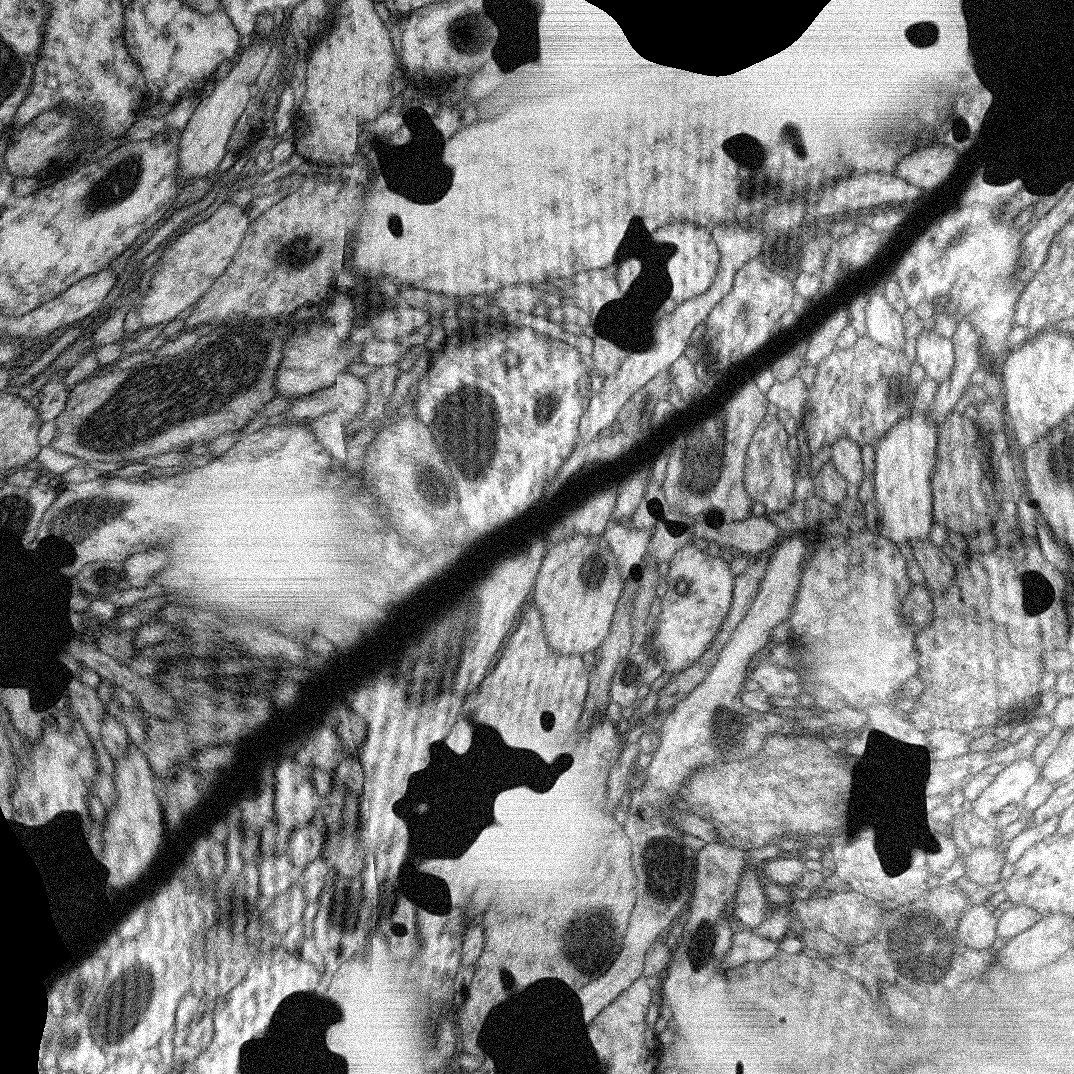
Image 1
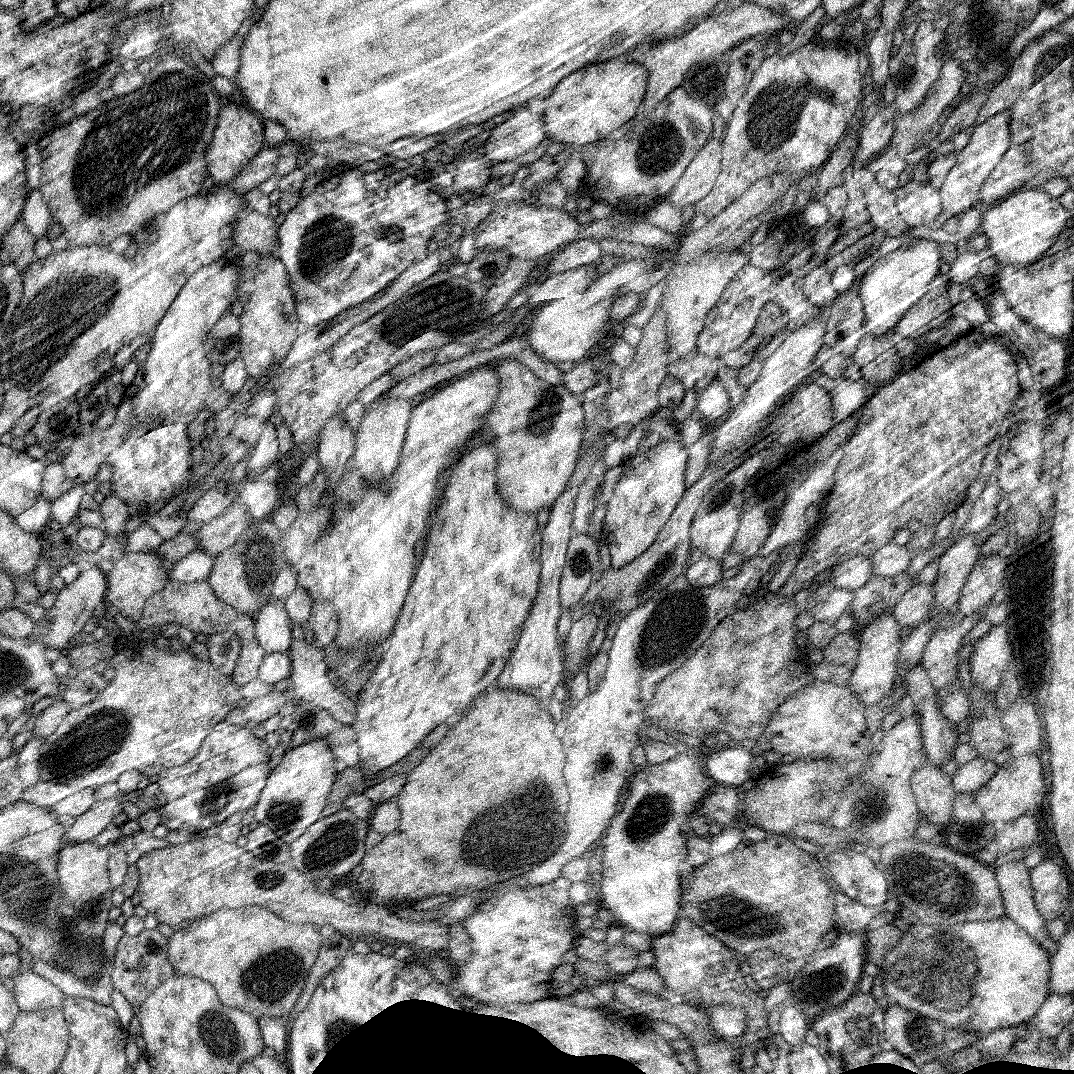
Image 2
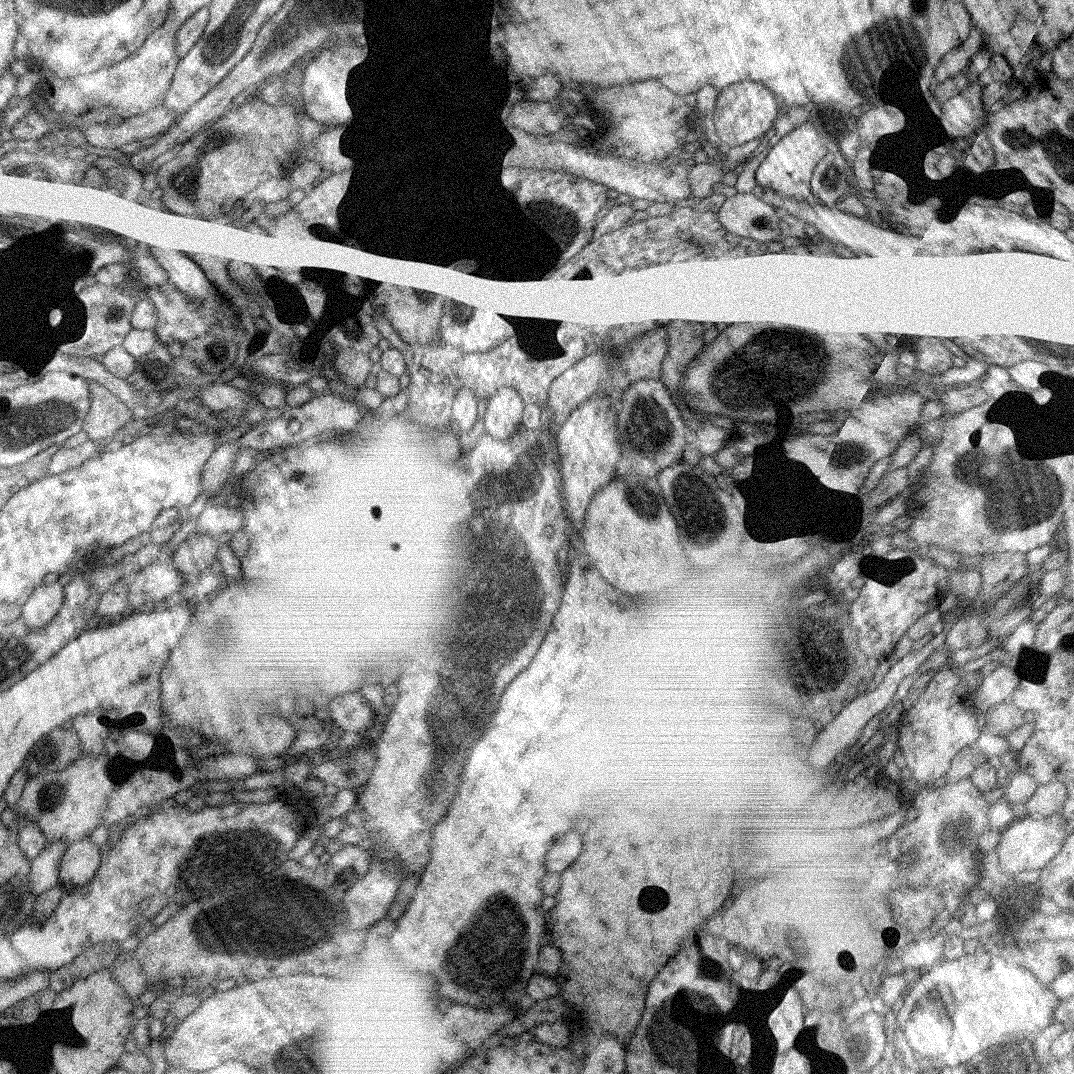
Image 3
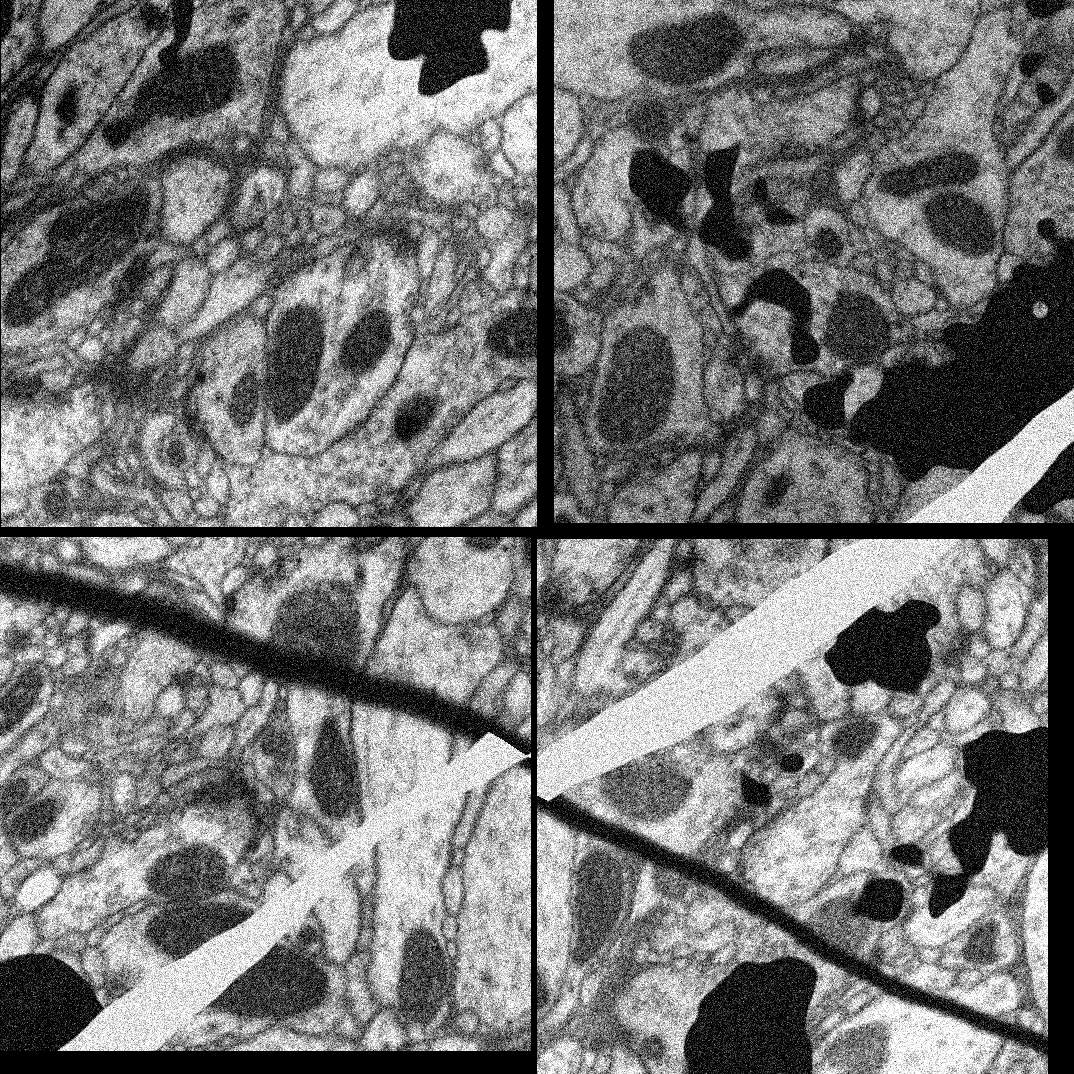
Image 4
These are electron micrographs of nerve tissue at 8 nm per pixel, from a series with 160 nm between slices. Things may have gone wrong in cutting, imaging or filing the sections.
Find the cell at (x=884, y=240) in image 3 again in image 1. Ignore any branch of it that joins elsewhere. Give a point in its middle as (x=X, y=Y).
(x=860, y=392)

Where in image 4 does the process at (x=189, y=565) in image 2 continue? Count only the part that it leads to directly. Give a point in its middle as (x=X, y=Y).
(x=99, y=637)

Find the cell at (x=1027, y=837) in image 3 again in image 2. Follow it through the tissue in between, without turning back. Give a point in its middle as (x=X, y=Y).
(x=1021, y=787)

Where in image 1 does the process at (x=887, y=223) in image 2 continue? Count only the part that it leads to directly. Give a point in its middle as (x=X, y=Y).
(x=881, y=323)

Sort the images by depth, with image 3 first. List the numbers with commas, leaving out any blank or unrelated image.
3, 4, 1, 2

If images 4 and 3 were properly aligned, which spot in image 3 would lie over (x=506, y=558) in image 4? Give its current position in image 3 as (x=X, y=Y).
(x=669, y=517)

